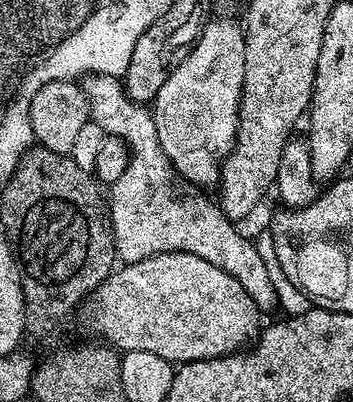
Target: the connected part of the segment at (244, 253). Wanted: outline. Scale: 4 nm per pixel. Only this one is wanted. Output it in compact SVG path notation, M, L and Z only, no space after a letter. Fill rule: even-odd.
M89 74L81 82L85 96L91 105L91 121L96 122L103 129L104 135L112 138L121 138L127 144L127 167L121 176L109 186L109 217L111 220L111 235L115 241L115 253L120 263L140 262L154 254L161 252L189 252L193 256L201 256L201 260L209 260L209 264L217 264L249 296L260 308L260 311L275 310L277 297L275 285L271 279L271 268L268 259L263 259L263 254L238 230L236 223L224 216L223 210L214 201L202 198L200 191L195 188L183 188L179 194L177 187L171 183L173 167L165 156L161 144L157 140L155 115L146 105L135 102L127 95L127 88L122 81L113 74Z

